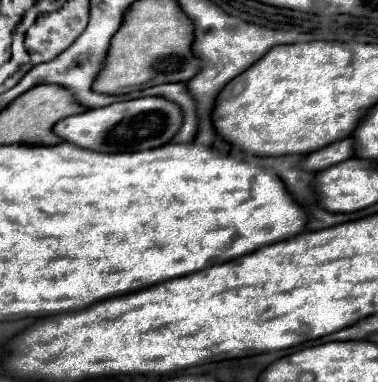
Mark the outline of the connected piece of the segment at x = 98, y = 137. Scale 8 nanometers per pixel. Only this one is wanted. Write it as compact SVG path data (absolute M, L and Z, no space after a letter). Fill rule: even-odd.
M141 97L133 101L119 101L107 107L89 109L55 123L55 135L81 149L97 153L127 153L161 147L181 127L181 109L161 97Z

